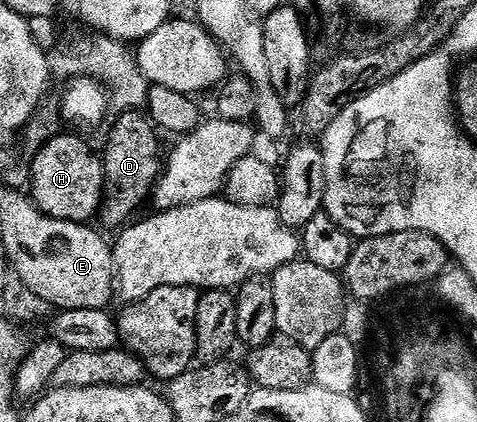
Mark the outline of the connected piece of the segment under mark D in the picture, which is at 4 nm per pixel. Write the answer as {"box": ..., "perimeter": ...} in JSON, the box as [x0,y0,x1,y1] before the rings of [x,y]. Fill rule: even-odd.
{"box":[101,109,165,229],"perimeter":[[[129,109],[114,125],[107,139],[107,152],[102,152],[103,160],[103,205],[101,219],[114,229],[130,224],[140,214],[139,206],[152,198],[165,167],[165,151],[159,148],[160,132],[150,118],[140,110]]]}

